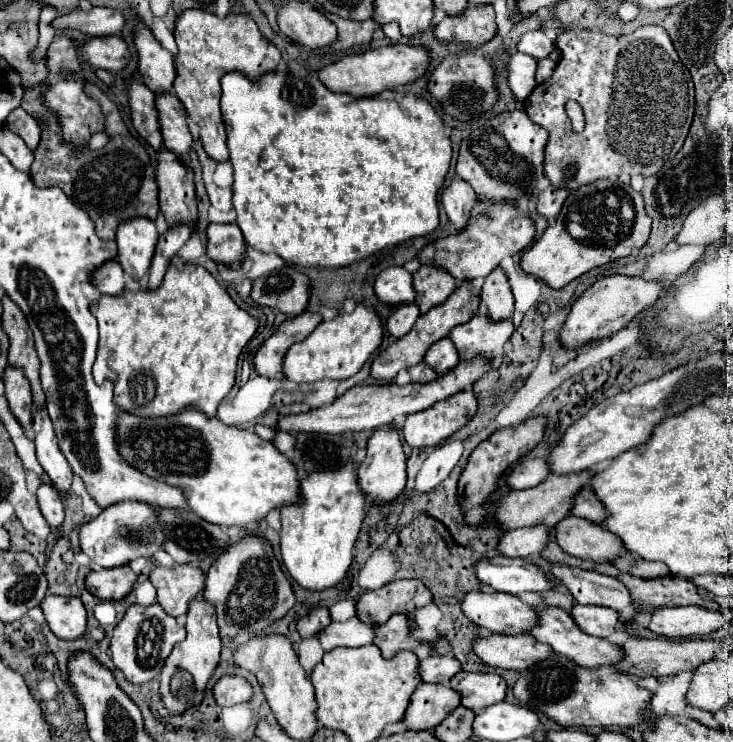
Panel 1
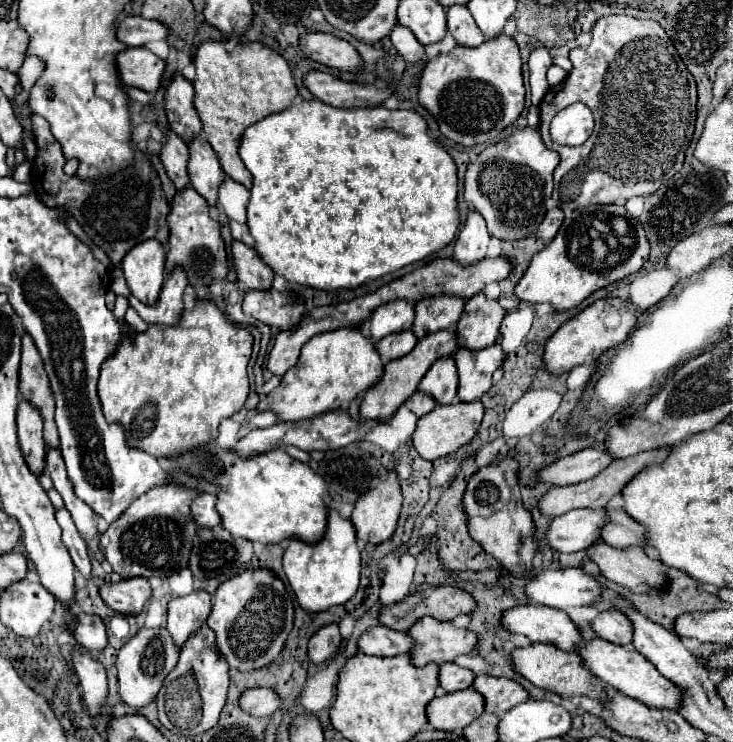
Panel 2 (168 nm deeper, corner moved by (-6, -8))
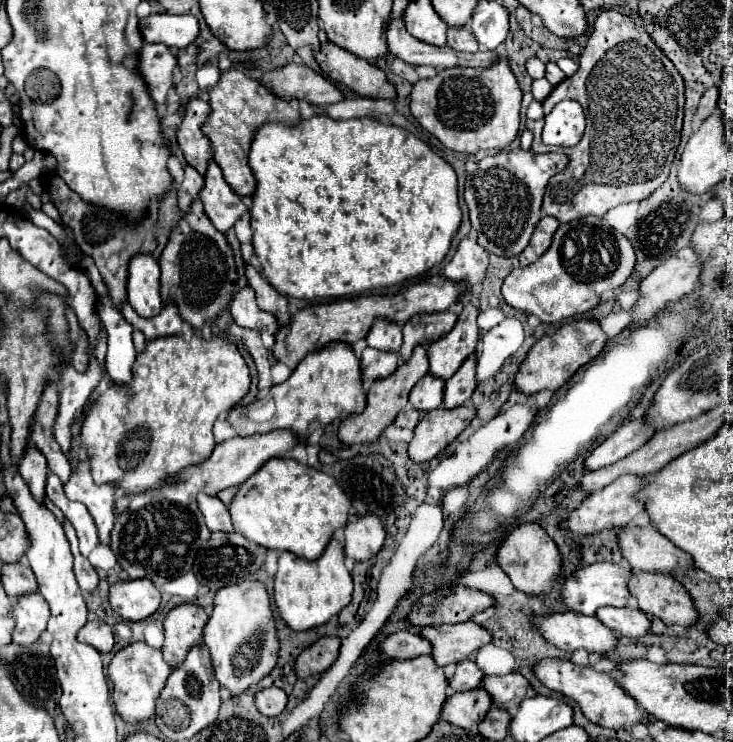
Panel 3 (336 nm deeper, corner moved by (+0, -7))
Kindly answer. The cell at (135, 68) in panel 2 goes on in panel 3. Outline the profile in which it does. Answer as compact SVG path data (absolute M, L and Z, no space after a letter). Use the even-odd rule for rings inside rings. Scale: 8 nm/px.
M145 44L141 48L141 74L149 84L149 92L155 104L167 104L167 94L173 84L173 70L177 68L177 56L165 44Z

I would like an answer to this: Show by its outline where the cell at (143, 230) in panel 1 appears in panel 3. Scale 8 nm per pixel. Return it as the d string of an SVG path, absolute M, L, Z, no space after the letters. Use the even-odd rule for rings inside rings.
M137 254L129 264L127 302L143 318L153 318L163 308L159 296L159 276L159 264L149 254Z

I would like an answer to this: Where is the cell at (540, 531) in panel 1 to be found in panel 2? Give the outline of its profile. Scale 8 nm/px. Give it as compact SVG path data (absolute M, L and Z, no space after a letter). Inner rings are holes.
M575 509L551 519L545 543L557 553L575 553L601 541L599 529L605 523L605 509Z

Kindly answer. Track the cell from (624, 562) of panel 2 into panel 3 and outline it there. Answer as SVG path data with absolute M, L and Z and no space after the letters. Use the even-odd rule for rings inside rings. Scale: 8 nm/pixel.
M637 572L629 582L629 590L645 614L657 616L665 624L687 628L699 618L685 586L673 576Z

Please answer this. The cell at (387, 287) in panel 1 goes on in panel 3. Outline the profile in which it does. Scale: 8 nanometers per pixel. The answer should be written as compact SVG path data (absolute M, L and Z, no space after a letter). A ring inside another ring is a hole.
M377 320L367 334L367 344L375 350L399 352L399 348L401 348L401 326L387 322L387 320Z

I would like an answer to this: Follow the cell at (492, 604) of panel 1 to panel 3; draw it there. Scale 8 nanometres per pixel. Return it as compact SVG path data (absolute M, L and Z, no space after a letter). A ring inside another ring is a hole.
M563 612L563 614L549 614L545 618L535 618L535 624L545 640L553 642L557 648L567 652L587 650L607 654L615 650L619 642L617 632L609 630L595 616Z

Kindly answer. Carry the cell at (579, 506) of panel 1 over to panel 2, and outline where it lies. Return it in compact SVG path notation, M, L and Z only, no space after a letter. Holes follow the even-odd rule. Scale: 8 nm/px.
M611 509L607 511L607 527L603 527L601 539L611 547L623 549L631 545L641 545L643 533L645 529L637 521L633 521L625 511Z

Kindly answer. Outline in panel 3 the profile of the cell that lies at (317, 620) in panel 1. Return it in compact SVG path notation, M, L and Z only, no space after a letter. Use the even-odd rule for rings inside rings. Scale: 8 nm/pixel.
M321 638L313 646L305 648L295 662L297 678L305 680L309 676L317 676L323 670L327 670L337 660L339 648L341 648L339 638Z

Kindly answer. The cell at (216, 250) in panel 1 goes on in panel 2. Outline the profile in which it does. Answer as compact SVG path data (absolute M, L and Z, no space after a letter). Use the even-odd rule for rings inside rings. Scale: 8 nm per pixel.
M241 241L231 243L231 259L237 273L237 281L247 285L247 289L269 289L273 271L263 263L253 247Z

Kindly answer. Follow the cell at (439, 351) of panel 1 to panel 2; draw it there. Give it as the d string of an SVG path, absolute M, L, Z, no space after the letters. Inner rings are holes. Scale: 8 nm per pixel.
M451 357L437 359L421 379L419 391L429 393L435 401L449 405L457 395L457 367Z

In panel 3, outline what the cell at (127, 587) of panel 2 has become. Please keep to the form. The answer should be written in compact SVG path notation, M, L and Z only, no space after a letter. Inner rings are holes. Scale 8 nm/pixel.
M127 580L111 586L109 602L115 614L127 622L139 622L157 612L161 592L151 580Z

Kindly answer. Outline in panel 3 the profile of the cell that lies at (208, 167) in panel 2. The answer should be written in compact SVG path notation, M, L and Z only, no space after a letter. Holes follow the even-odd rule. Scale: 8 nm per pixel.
M211 162L205 174L205 188L201 190L201 202L205 206L205 214L211 218L217 230L227 232L235 226L235 222L249 212L249 208L241 202L241 198L231 190L225 182L221 168Z

